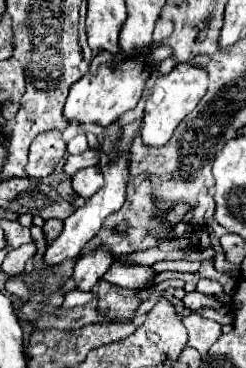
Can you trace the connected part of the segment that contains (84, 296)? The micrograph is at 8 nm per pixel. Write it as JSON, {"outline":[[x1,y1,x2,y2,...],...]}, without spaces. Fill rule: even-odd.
{"outline":[[74,290,71,292,65,293,65,301,61,305,61,309,71,309,76,306,81,306,89,301,92,301,94,298,92,291,83,292,79,290]]}

